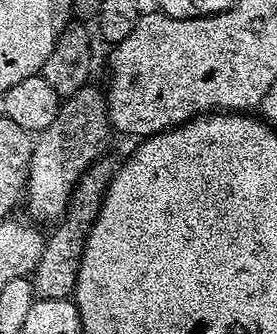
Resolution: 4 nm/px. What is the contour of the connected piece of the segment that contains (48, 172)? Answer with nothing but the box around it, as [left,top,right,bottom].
[23,83,113,224]

